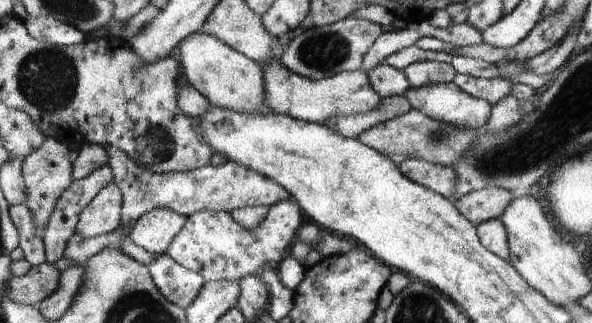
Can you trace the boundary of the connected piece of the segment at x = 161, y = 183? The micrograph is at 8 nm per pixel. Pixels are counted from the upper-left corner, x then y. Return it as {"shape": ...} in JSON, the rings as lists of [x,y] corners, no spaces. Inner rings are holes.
{"shape":[[[102,144],[108,150],[109,165],[115,173],[115,182],[123,189],[123,220],[121,224],[134,228],[134,224],[152,210],[167,208],[184,216],[205,210],[226,211],[246,207],[271,207],[282,200],[295,200],[283,185],[242,164],[228,161],[224,166],[204,166],[194,172],[160,174],[140,166],[128,152],[112,144]]]}

